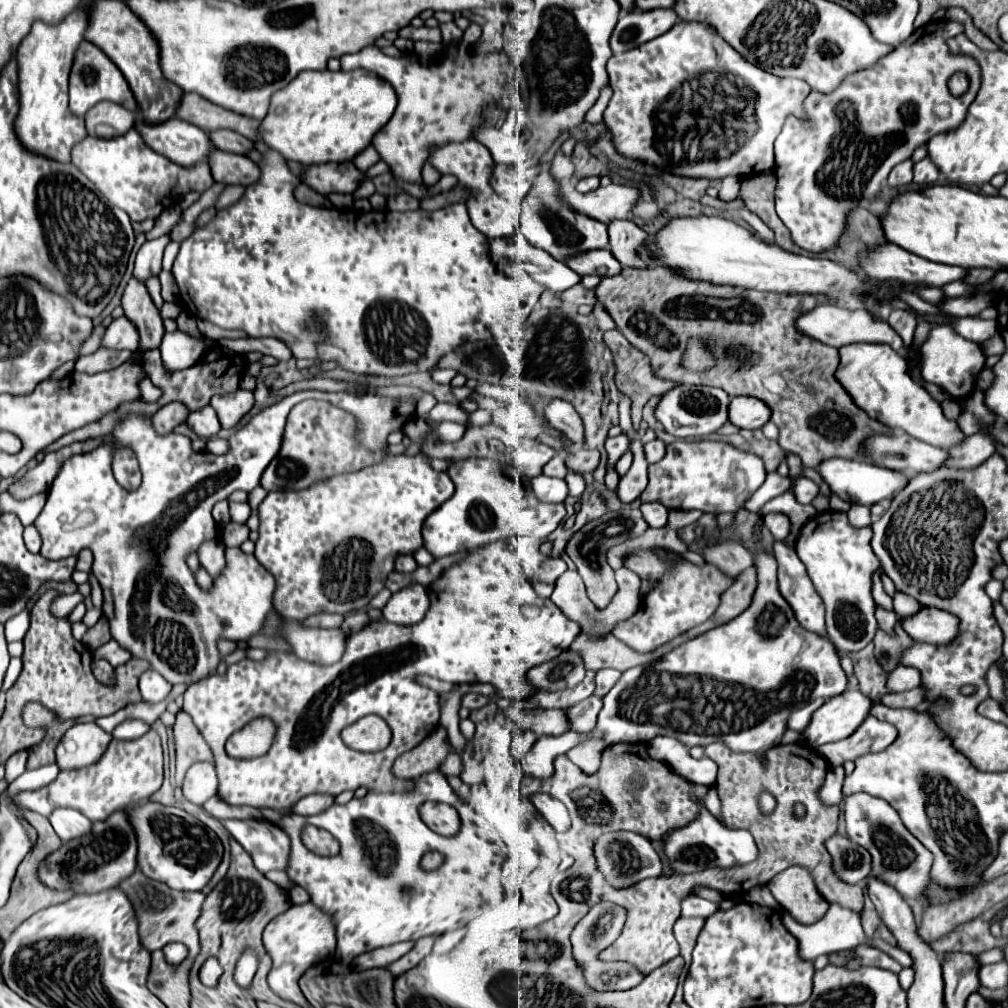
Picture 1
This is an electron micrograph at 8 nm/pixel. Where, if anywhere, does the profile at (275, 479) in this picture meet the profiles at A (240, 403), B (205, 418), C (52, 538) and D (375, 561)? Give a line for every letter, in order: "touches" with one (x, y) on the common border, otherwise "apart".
A: apart
B: apart
C: touches (331, 404)
D: touches (328, 477)

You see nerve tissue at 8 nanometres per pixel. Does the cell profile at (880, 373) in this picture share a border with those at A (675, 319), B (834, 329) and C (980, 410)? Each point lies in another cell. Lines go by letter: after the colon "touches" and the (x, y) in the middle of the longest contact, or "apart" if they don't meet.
A: touches (852, 398)
B: touches (874, 343)
C: touches (959, 428)

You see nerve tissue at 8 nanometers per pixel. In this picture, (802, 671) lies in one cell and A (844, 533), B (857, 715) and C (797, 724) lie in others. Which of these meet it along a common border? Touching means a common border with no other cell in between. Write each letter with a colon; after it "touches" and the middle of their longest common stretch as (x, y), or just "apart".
A: touches (833, 645)
B: touches (836, 694)
C: touches (800, 707)

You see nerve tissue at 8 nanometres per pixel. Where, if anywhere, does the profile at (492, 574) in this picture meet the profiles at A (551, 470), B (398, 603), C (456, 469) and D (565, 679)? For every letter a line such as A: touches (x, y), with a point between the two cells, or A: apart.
A: apart
B: touches (416, 622)
C: touches (484, 544)
D: touches (534, 666)

